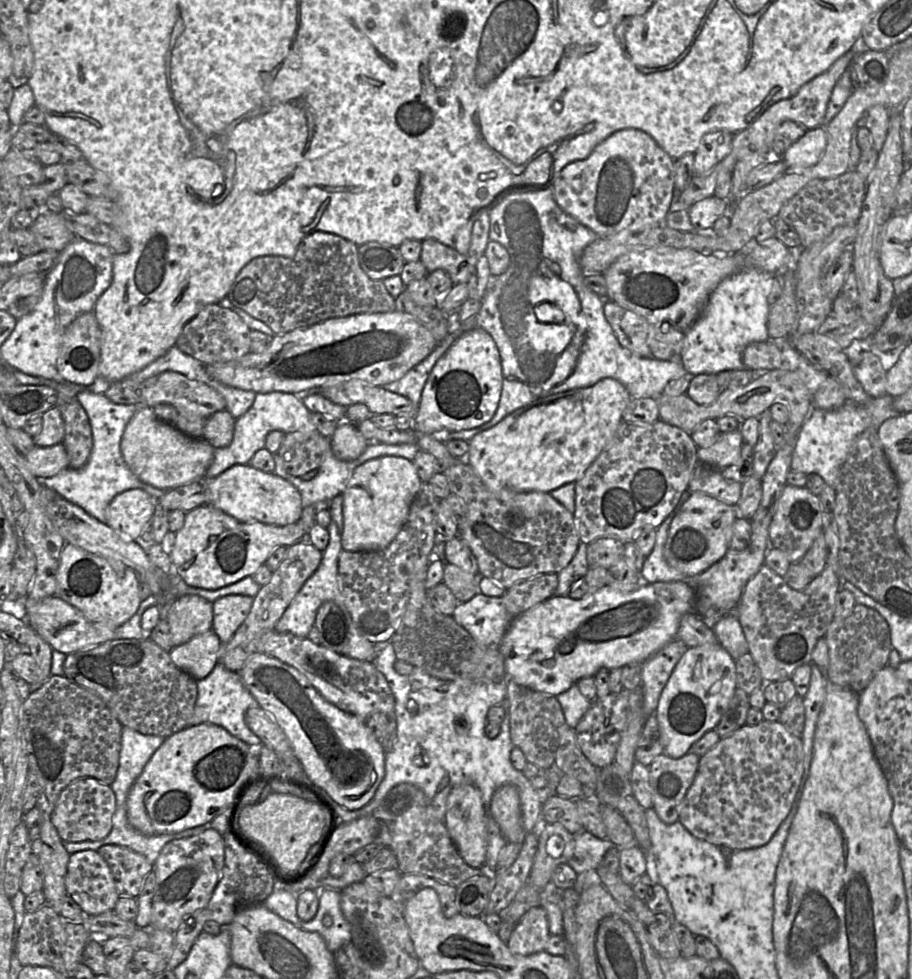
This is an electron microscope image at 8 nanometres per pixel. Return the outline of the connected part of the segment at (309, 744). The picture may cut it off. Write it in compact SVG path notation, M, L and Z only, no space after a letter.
M254 652L237 673L259 707L283 730L310 782L348 810L360 809L372 800L385 775L386 753L365 725L364 719L344 712L325 700L295 668L267 654Z

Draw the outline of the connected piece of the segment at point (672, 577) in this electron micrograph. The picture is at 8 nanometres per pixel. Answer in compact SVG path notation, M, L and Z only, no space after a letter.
M687 489L684 491L675 509L657 528L656 540L651 553L645 558L641 569L641 579L644 583L685 581L690 584L694 577L687 577L670 566L664 557L664 546L668 538L668 531L672 520L679 513L685 501L691 496Z

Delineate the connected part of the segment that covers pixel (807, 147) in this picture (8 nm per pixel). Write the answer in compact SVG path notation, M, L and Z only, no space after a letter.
M823 126L806 130L781 156L788 170L815 165L824 154L827 145L826 128Z

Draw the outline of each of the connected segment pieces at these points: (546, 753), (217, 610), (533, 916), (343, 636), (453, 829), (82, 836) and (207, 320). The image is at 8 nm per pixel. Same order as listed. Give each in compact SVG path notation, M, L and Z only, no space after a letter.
M508 679L507 700L510 710L510 737L514 747L523 752L528 763L536 765L541 770L550 769L555 763L560 730L566 724L557 698Z
M229 595L213 603L212 630L220 639L222 646L234 635L247 618L254 598L244 595Z
M538 906L527 911L515 925L507 946L512 954L527 956L544 951L549 937L546 911Z
M327 601L320 605L313 625L319 632L320 645L346 655L349 632L346 617L339 606Z
M473 784L454 787L447 799L444 823L463 860L473 868L482 868L488 845L487 817L480 790Z
M85 777L73 781L61 792L52 810L51 821L63 841L98 841L110 833L115 811L116 796L111 786Z
M209 304L184 326L175 346L208 366L241 358L249 353L251 343L250 328L239 315L218 304Z

